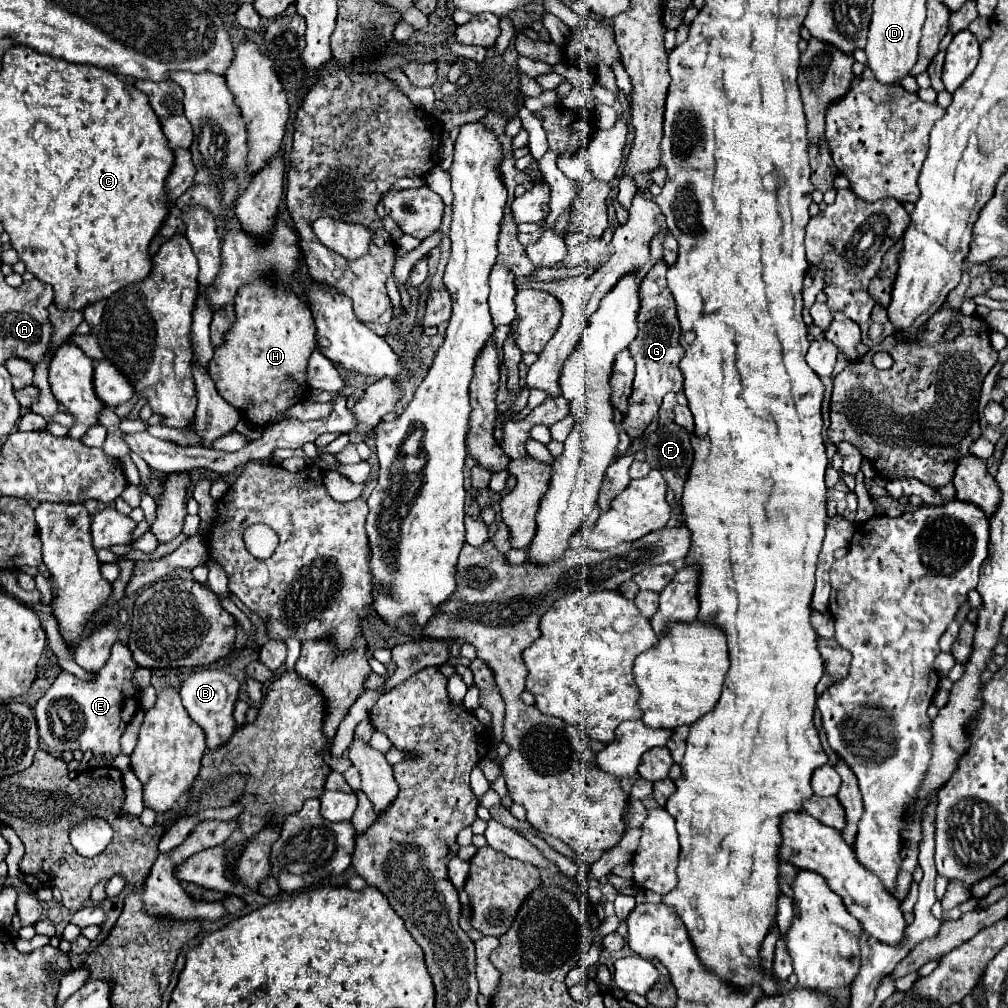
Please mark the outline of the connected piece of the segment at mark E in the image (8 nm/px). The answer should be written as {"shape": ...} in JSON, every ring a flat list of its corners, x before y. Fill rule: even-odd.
{"shape":[[115,642,111,648,111,658,95,674,93,682,83,682,69,672,61,672,51,684,47,694,35,704,35,720,39,726,41,742,47,752,87,752,99,754,119,754,119,738,133,718,139,704,139,690,133,686,131,678,137,664,129,648,121,642]]}

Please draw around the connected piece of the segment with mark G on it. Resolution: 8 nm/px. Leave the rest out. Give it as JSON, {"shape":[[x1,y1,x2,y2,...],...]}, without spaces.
{"shape":[[655,264,641,282,641,312,639,312,639,336,629,344,631,354,637,362,637,372,633,380,633,392,629,396,629,410,623,416,623,430,631,438,643,436,645,428,657,418,657,410,663,402,663,396,667,392,681,392,683,390,683,372,679,368,681,358,685,356,683,346,679,344,679,320,675,310,675,300,669,292,667,280,665,280,667,268,663,264]]}

